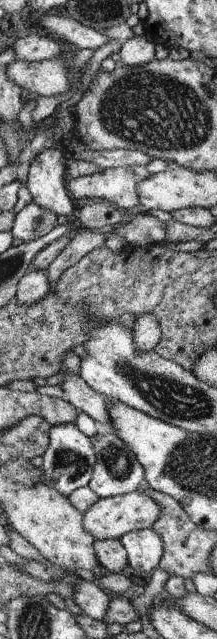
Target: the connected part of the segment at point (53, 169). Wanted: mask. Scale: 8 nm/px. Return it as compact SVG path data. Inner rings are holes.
M59 148L45 150L30 164L25 183L31 193L32 202L54 212L58 217L69 217L73 212L72 198L64 180L68 164Z

